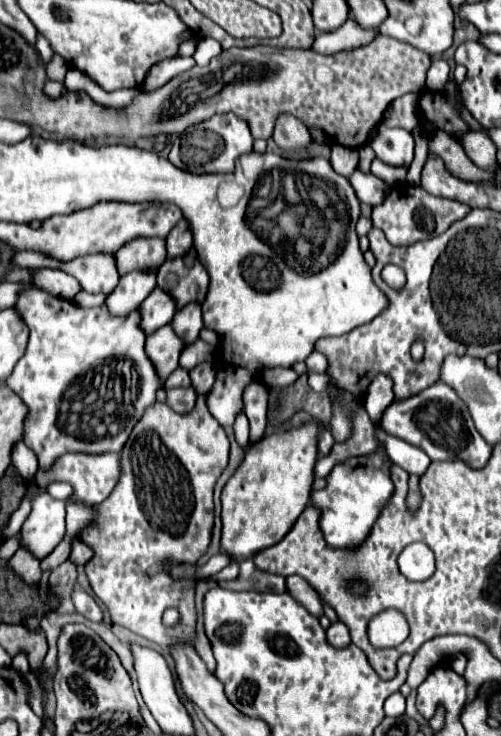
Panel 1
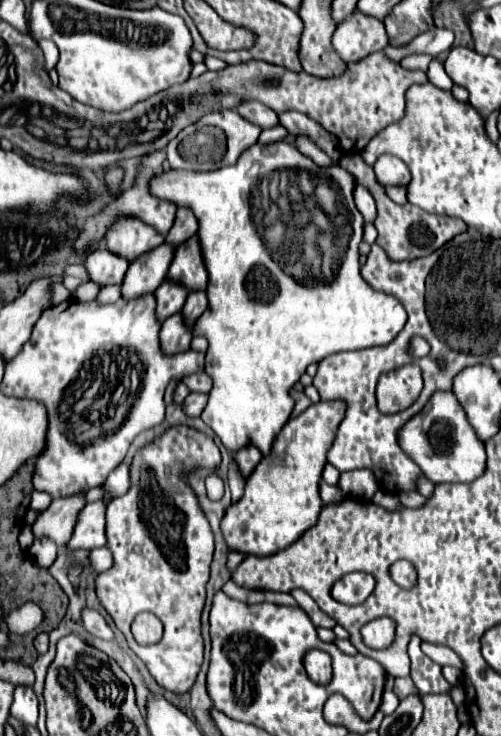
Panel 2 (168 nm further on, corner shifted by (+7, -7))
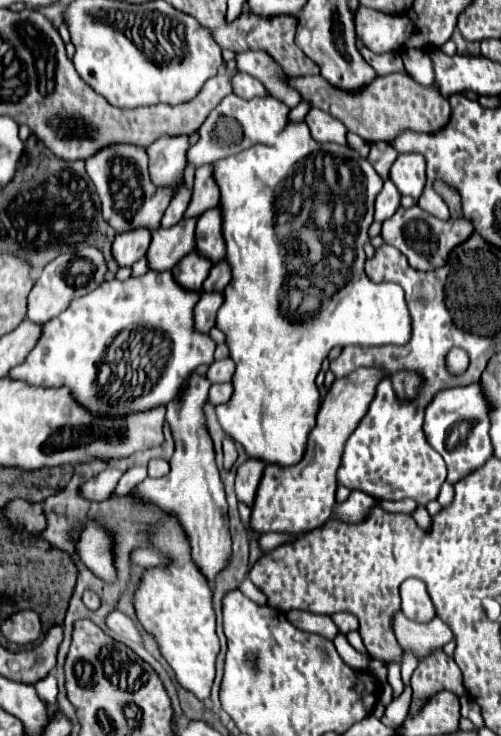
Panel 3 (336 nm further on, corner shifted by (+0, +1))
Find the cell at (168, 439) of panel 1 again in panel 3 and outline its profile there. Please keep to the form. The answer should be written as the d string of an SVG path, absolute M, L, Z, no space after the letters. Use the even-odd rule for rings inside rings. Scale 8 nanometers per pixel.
M165 516L165 522L153 532L153 544L165 556L171 558L171 564L165 566L165 568L151 568L151 570L145 572L141 586L135 594L137 618L143 624L143 628L155 636L157 644L161 648L161 654L165 656L169 666L175 670L177 682L185 690L193 692L199 700L205 702L211 696L211 686L213 686L213 680L215 680L215 660L217 660L217 654L219 654L219 638L215 634L215 612L213 612L213 602L211 602L213 592L211 592L209 582L195 568L195 564L191 560L191 548L187 544L187 538L183 536L183 530L177 528L175 520Z

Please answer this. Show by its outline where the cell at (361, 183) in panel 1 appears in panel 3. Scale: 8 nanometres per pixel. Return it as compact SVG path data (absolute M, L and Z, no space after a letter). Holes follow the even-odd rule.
M387 180L375 200L375 220L385 222L387 218L391 218L395 214L395 210L399 208L399 198L401 196L395 190L395 184L391 180Z

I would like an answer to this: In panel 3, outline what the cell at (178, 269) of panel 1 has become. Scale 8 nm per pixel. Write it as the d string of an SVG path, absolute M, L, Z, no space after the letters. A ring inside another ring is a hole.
M219 206L215 210L207 210L203 218L197 222L197 250L205 254L211 262L219 262L225 258L225 242L223 242L223 218Z

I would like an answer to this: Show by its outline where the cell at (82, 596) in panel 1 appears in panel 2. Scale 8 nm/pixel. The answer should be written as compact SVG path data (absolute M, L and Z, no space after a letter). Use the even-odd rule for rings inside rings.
M84 608L82 610L82 626L96 638L104 638L104 640L112 640L112 630L106 624L104 616L92 608Z

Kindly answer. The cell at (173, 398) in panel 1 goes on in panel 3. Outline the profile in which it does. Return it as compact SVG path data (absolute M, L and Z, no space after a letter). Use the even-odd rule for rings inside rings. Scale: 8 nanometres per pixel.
M229 382L227 384L213 384L209 390L209 402L215 406L223 404L231 398L231 394L233 394L233 386Z

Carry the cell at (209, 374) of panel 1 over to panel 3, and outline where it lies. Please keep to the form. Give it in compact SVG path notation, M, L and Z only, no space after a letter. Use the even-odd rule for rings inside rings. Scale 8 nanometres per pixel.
M225 358L225 360L215 360L209 366L207 378L211 382L231 382L233 374L235 374L235 362L231 358Z

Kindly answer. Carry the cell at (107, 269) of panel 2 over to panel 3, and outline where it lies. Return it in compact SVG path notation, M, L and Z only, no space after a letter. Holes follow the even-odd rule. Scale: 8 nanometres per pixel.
M129 230L127 234L119 232L113 240L113 256L119 266L131 266L139 258L147 254L147 246L151 244L151 230Z

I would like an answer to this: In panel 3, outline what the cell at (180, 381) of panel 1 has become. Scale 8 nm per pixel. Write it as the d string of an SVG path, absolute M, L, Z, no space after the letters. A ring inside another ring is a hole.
M191 374L183 384L179 396L171 404L167 404L167 422L175 440L171 472L163 478L145 478L139 484L139 488L145 496L159 504L159 508L165 514L175 518L191 546L191 560L195 562L199 572L207 578L207 582L213 586L215 578L229 566L231 534L225 488L217 470L215 448L203 412L209 388L211 382L205 376Z

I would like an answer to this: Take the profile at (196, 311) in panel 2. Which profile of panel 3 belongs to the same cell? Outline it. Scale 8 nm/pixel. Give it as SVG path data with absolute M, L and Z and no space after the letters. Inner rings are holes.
M221 260L211 268L211 272L203 284L203 290L205 292L221 292L221 290L225 290L225 286L229 282L231 282L231 266L227 266L227 262Z

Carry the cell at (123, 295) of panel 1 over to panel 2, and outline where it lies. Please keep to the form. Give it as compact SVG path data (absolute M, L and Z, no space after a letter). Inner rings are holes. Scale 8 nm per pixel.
M162 244L142 254L138 260L134 260L128 266L128 272L122 280L122 298L132 300L154 292L164 282L172 256L174 256L174 248Z

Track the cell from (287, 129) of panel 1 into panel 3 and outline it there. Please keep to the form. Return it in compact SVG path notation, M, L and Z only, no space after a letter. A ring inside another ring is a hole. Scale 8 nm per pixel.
M237 72L237 74L233 74L231 82L233 82L233 94L237 94L241 98L251 100L255 96L265 96L267 94L265 86L257 78L251 78L249 74Z

